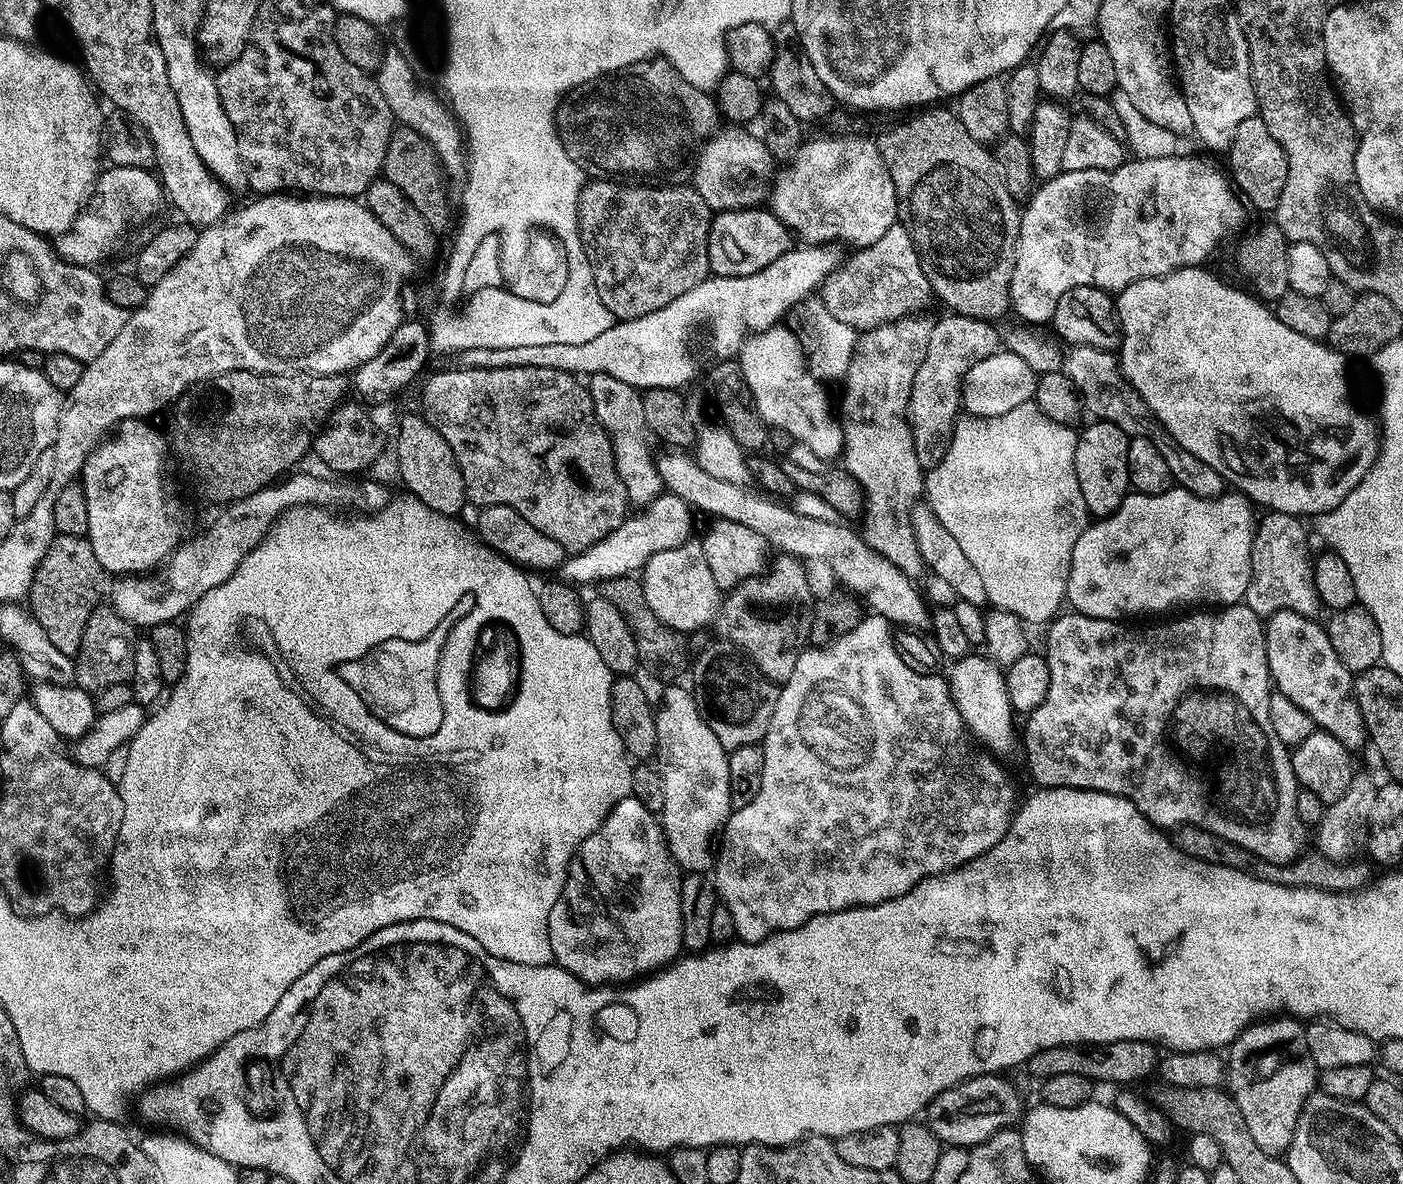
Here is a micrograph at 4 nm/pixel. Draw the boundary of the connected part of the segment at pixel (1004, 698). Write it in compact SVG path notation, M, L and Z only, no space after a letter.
M969 654L955 661L952 673L947 673L948 690L953 703L964 719L967 731L977 741L981 740L983 747L989 753L1001 754L1012 748L1012 716L1014 709L1008 691L1004 685L1004 672L988 658L987 655Z

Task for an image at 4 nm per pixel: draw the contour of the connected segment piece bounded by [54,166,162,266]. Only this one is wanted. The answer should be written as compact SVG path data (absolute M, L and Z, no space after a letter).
M108 166L96 177L96 183L86 203L76 213L70 227L59 233L54 251L69 264L95 265L111 246L112 242L131 224L147 218L151 208L162 200L162 185L147 168L117 168Z

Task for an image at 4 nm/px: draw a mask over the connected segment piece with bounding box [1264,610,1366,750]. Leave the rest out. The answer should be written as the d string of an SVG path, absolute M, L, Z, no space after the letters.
M1280 610L1267 617L1264 641L1268 651L1268 675L1275 691L1290 698L1298 710L1306 710L1317 729L1334 734L1342 746L1357 750L1366 744L1362 714L1352 695L1354 673L1340 661L1334 646L1330 646L1327 627L1319 619Z

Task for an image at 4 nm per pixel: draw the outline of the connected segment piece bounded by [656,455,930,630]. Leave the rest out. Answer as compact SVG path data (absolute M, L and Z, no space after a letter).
M689 455L659 457L656 469L661 485L671 495L685 500L693 509L701 508L704 512L710 512L714 518L750 526L750 530L754 530L754 534L762 534L764 541L773 549L781 548L781 553L793 558L801 561L819 558L825 561L830 565L830 570L834 570L837 581L849 593L859 597L867 607L869 604L872 607L869 609L875 615L883 616L889 624L921 630L929 627L930 608L924 605L919 590L912 585L913 577L875 552L857 529L855 532L847 528L847 523L818 522L818 518L806 518L806 514L798 514L795 507L788 505L787 508L782 504L784 502L769 498L759 491L750 492L752 490L749 487L722 482L706 474L706 470L702 470Z

